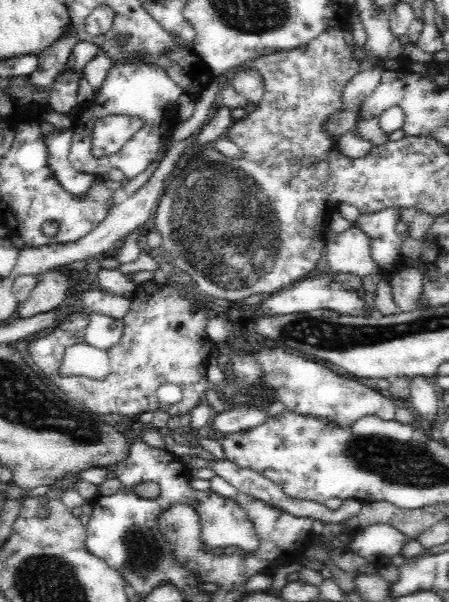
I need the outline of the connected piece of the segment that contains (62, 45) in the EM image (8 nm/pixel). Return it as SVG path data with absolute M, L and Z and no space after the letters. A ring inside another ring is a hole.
M71 23L65 29L65 33L51 47L47 47L45 51L41 51L37 55L37 69L29 75L35 88L44 88L55 82L64 69L68 55L79 41L78 30Z

